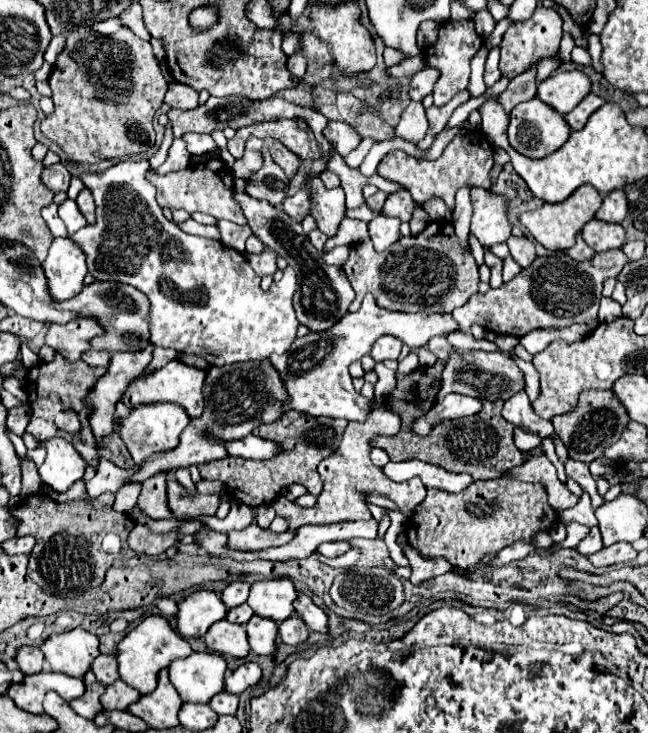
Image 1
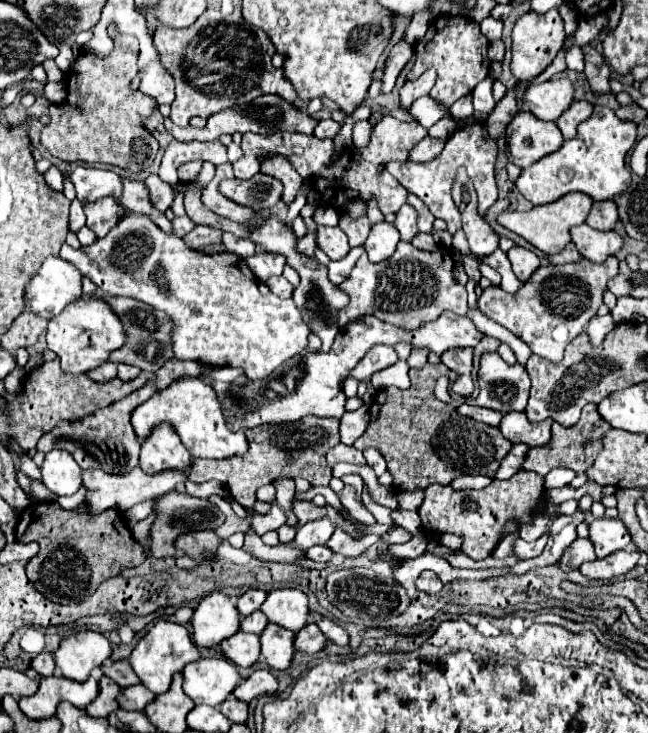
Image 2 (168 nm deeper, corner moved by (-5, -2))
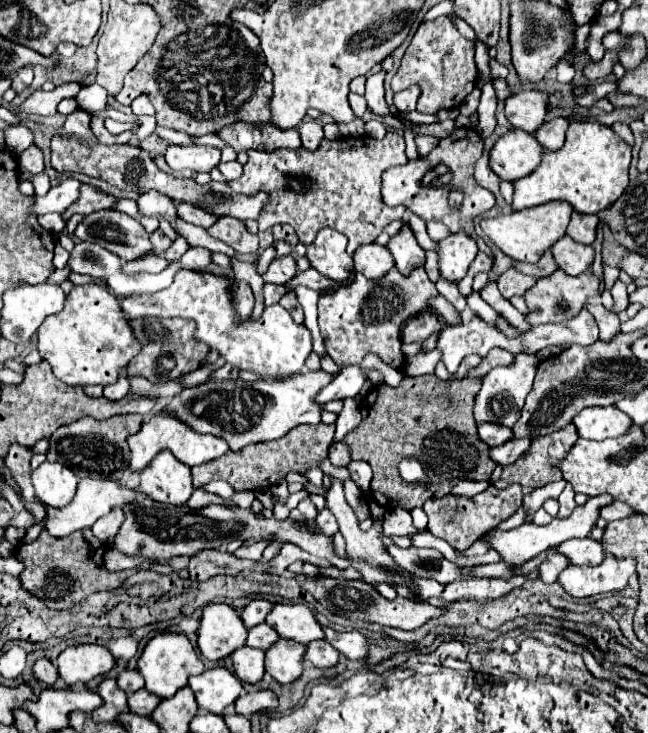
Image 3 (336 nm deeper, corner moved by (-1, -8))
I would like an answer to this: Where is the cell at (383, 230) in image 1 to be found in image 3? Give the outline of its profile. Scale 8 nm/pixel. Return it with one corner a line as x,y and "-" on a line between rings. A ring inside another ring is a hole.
376,242
364,244
362,248
358,248
358,252
354,252
354,268
366,278
384,276
392,266
394,258
390,256
390,250

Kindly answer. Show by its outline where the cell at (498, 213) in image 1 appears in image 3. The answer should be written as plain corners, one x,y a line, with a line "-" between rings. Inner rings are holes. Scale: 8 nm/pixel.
466,232
450,234
446,240
440,240
438,256
440,256
440,274
446,280
462,280
468,272
468,266
474,262
478,254
478,246
474,238

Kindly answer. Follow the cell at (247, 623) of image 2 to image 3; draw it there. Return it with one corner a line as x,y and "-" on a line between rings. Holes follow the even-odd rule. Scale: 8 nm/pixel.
262,622
262,624
258,624
258,626
248,628
246,646
266,650
270,644
274,644
274,640
278,640
278,634
276,634
276,632
274,632
266,622

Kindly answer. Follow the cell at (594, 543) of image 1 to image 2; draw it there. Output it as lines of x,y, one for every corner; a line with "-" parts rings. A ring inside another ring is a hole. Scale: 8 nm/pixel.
578,538
574,540
562,554
562,558
558,560
558,566
564,570
564,572
570,572
570,570
576,570
582,562
588,562
588,560
594,560
594,546
588,538

